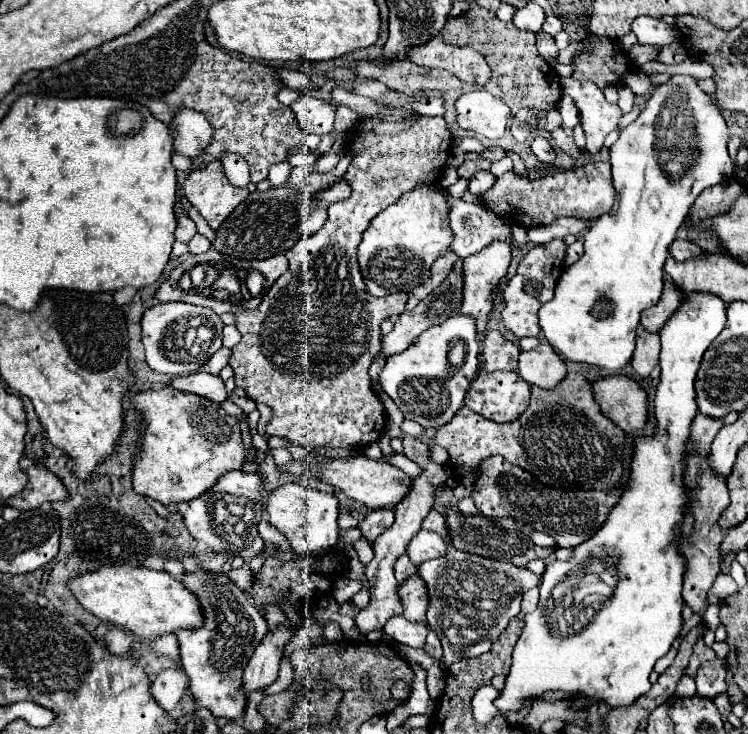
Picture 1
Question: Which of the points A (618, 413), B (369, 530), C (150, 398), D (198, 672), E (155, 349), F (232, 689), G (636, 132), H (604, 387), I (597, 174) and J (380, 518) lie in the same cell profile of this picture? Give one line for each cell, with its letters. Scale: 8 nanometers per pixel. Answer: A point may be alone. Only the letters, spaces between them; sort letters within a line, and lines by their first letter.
A H
B J
C
D F
E
G
I

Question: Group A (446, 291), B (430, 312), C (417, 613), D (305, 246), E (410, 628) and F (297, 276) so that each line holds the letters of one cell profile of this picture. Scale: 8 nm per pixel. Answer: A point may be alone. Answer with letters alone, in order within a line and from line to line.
A B
C
D F
E

